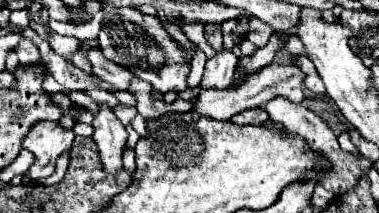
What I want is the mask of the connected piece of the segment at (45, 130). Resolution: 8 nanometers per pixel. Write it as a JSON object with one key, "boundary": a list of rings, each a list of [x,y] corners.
{"boundary":[[[35,122],[29,134],[23,138],[23,146],[35,154],[35,162],[29,168],[27,176],[31,180],[51,176],[55,172],[57,158],[71,148],[73,138],[73,130],[63,128],[59,122]]]}

